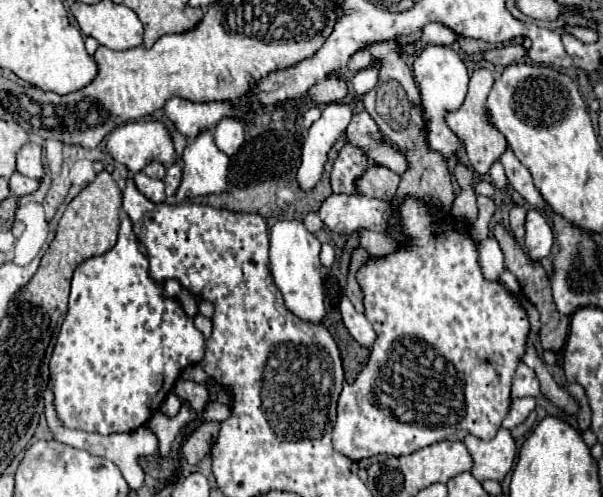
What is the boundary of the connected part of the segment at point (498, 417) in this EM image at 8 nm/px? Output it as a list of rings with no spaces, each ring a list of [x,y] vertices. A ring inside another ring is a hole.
[[[406,199],[402,209],[400,209],[400,215],[402,215],[402,227],[404,231],[410,235],[408,243],[400,245],[392,255],[388,257],[382,257],[382,259],[370,259],[360,271],[358,271],[358,281],[362,285],[362,291],[364,291],[364,307],[366,307],[366,317],[368,321],[372,321],[372,327],[376,331],[376,341],[374,341],[374,347],[372,347],[372,353],[370,353],[370,359],[366,363],[366,367],[362,369],[362,373],[356,377],[354,383],[350,385],[344,385],[342,393],[340,393],[340,399],[338,399],[338,417],[336,417],[336,423],[334,423],[334,431],[332,431],[332,445],[334,449],[348,457],[350,461],[358,463],[362,459],[368,459],[368,457],[374,457],[374,455],[410,455],[422,447],[432,445],[432,443],[438,443],[438,441],[462,441],[466,435],[476,435],[476,437],[482,437],[484,440],[490,440],[496,431],[500,429],[501,424],[510,411],[511,398],[511,386],[512,386],[512,373],[520,361],[520,355],[524,353],[524,345],[526,345],[526,335],[528,335],[528,317],[524,313],[524,309],[516,303],[516,299],[496,281],[486,281],[480,273],[480,265],[478,265],[478,247],[476,243],[472,241],[472,237],[468,235],[468,227],[464,229],[458,229],[458,231],[448,231],[448,233],[442,233],[438,235],[438,229],[440,229],[440,221],[434,219],[434,215],[430,213],[428,207],[420,205],[418,201],[412,201],[412,199]]]

